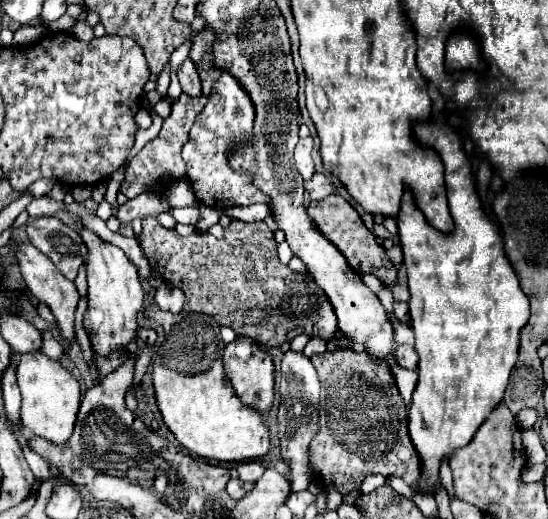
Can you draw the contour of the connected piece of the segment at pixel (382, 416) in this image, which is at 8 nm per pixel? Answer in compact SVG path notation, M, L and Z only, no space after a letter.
M350 348L312 356L312 364L318 370L322 384L320 432L310 442L310 462L320 482L324 486L334 486L342 496L360 490L360 484L368 474L394 474L406 478L410 486L416 486L422 474L420 456L416 456L416 448L412 448L412 440L408 436L408 408L388 368L378 364L368 352L354 352Z

